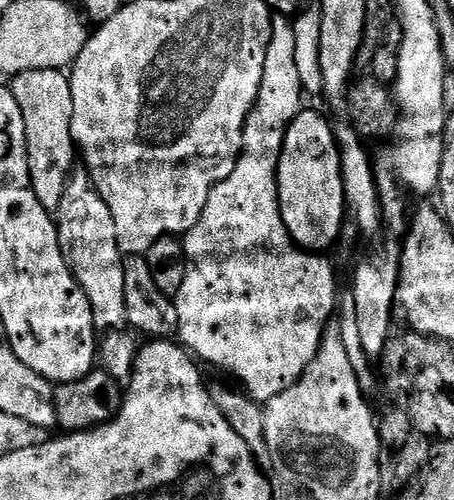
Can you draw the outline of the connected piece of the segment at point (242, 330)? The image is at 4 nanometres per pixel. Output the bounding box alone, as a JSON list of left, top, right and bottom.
[174,24,337,405]

